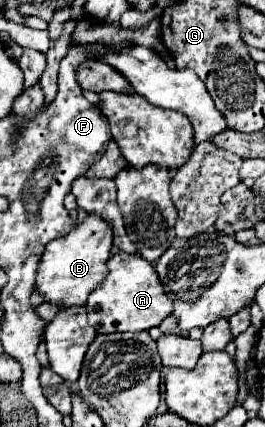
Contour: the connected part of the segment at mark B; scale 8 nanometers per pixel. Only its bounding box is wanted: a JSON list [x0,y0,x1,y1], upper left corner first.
[36,215,112,307]

